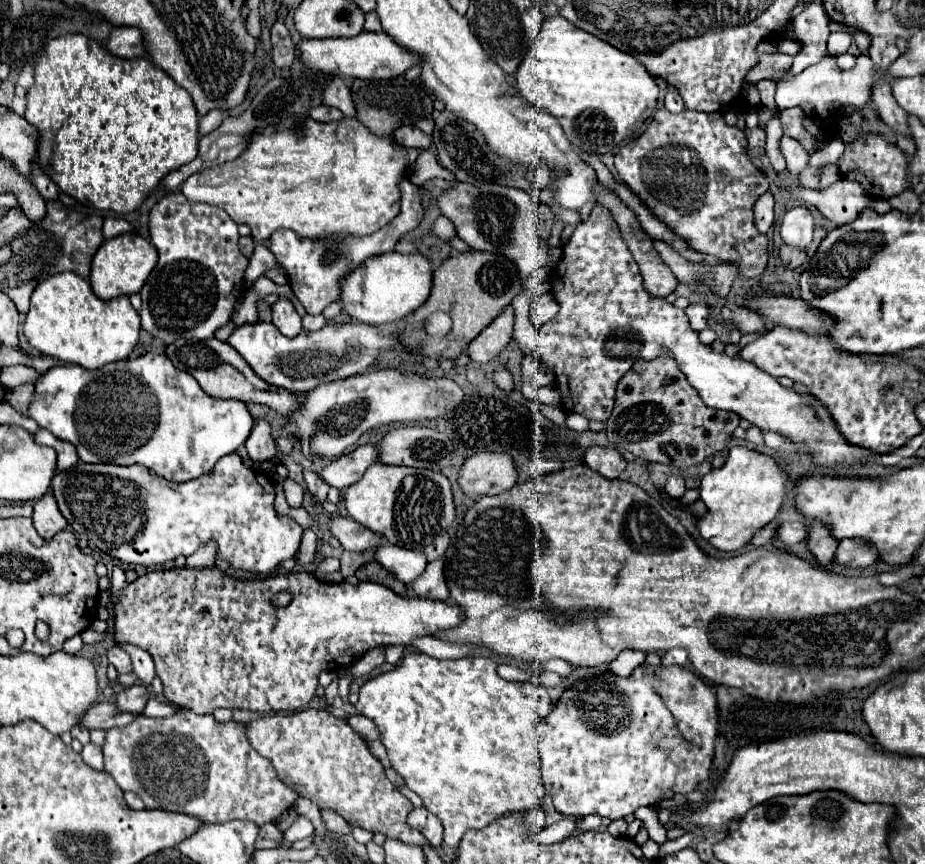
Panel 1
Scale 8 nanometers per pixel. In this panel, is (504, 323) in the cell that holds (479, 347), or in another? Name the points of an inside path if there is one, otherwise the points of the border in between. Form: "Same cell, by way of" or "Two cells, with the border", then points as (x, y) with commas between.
Same cell, by way of (494, 337)

